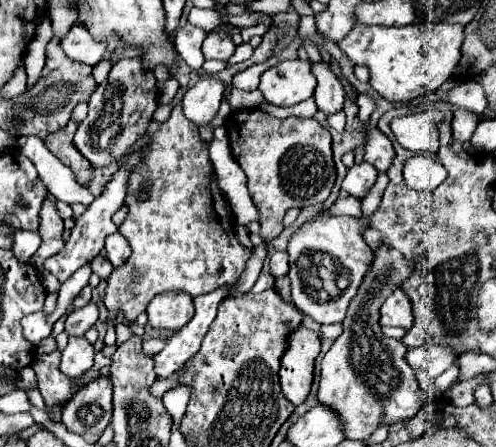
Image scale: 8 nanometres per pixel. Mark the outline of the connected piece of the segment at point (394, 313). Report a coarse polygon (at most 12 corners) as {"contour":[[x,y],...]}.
{"contour":[[397,288],[381,306],[381,326],[413,324],[407,294]]}

